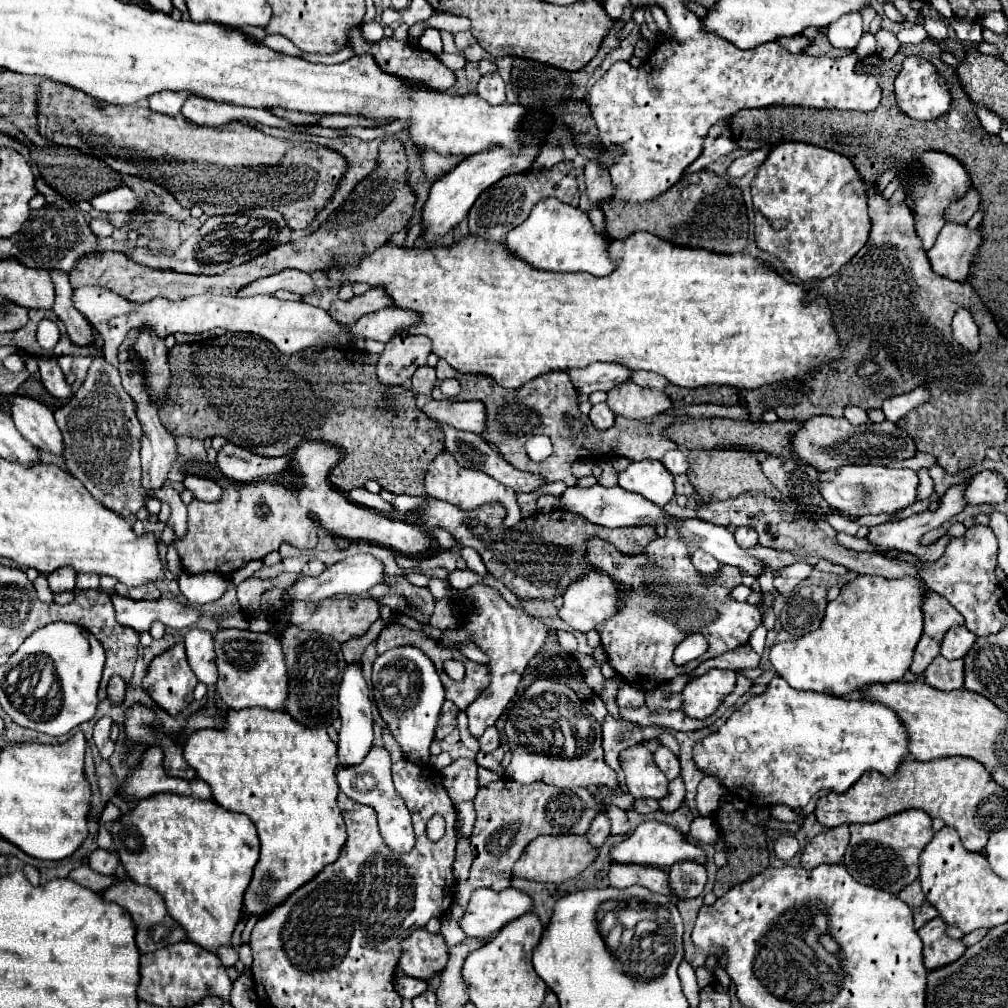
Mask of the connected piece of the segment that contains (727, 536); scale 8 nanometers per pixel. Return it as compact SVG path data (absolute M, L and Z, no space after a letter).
M697 518L679 522L677 526L679 526L683 540L689 540L695 546L699 546L701 550L709 552L721 564L735 566L741 572L755 576L755 578L763 576L769 568L767 562L763 562L755 556L749 556L745 550L741 550L735 542L735 536L727 528L721 528L721 526L709 524L709 522L701 522Z

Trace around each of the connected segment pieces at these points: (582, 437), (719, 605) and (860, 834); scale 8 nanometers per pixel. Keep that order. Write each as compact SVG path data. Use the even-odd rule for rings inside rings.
M439 360L435 366L437 378L455 378L461 384L461 392L453 400L479 400L485 404L487 410L487 426L483 432L483 440L497 448L497 452L517 470L525 470L531 474L539 474L551 482L565 482L567 486L577 486L577 478L571 474L571 466L579 458L599 458L599 456L625 456L633 462L637 460L659 460L661 454L667 450L677 450L679 446L663 436L665 426L671 426L675 418L669 418L665 414L643 418L643 420L631 420L625 416L617 416L611 430L597 430L589 416L585 416L579 410L579 398L577 390L573 390L573 384L569 382L569 376L565 372L549 372L533 378L533 382L527 382L523 388L517 390L505 390L497 386L491 378L485 376L471 376L471 374L457 374L445 360ZM535 434L547 434L553 442L555 452L545 462L533 462L525 454L525 442L529 436Z
M667 536L655 538L645 548L645 554L627 556L627 554L621 554L611 544L607 544L599 538L591 538L587 542L585 560L601 574L607 574L613 582L619 582L619 610L617 610L617 614L607 618L605 622L597 624L595 630L601 636L601 644L605 642L607 660L613 666L613 670L617 672L617 676L623 678L627 684L631 684L637 690L643 690L643 692L655 690L657 686L675 678L677 674L691 672L707 658L721 656L723 652L729 652L729 650L735 650L735 648L747 644L747 640L751 638L751 632L761 624L761 612L757 606L751 606L747 602L741 604L729 596L731 586L727 584L725 576L715 578L713 582L705 582L701 578L701 574L691 564L687 544L681 540L673 540ZM695 632L705 636L705 640L709 642L709 650L701 658L689 662L687 666L675 666L673 650L683 642L683 638L687 634L695 634Z
M905 810L883 818L875 824L851 824L851 842L845 850L845 868L849 874L867 886L899 894L905 886L919 878L919 854L933 838L931 816L923 810Z

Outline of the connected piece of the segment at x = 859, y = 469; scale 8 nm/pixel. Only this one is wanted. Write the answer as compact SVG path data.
M841 466L839 470L819 472L819 492L823 500L837 512L849 516L897 512L911 506L917 498L917 474L913 470L897 470L887 466Z

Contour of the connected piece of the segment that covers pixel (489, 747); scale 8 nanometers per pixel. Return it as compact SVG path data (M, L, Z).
M497 728L485 730L485 734L479 738L479 744L481 744L483 752L493 752L495 748L499 748L499 732L497 732Z

